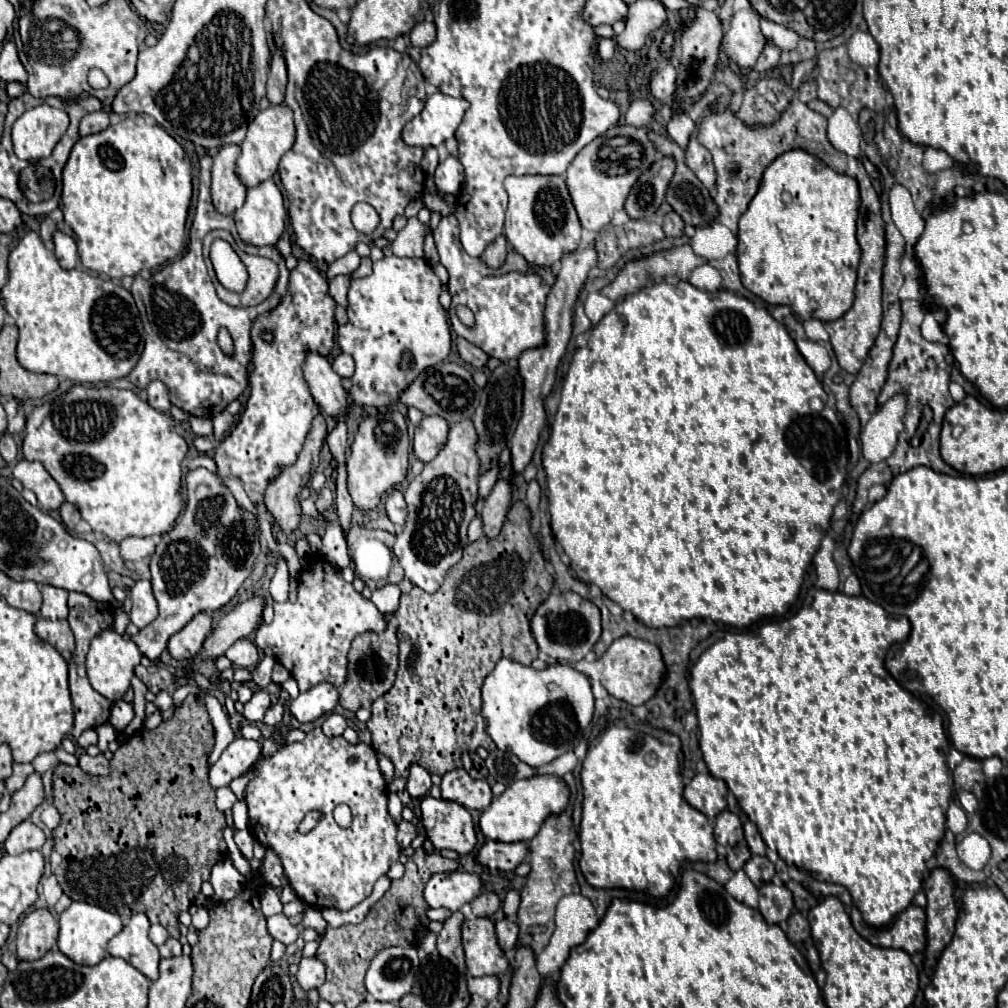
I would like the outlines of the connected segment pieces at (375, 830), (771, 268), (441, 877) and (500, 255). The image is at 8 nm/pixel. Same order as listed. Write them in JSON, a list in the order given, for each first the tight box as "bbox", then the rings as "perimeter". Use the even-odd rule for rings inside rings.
[{"bbox":[245,726,401,910],"perimeter":[[[315,726],[301,742],[283,746],[271,758],[261,758],[255,766],[259,768],[259,774],[245,790],[245,800],[249,806],[249,828],[263,846],[273,848],[279,854],[289,884],[299,894],[299,898],[313,908],[335,910],[351,910],[363,902],[371,894],[373,884],[389,872],[391,864],[395,864],[401,854],[395,838],[397,826],[387,812],[387,784],[379,770],[375,750],[363,742],[353,746],[343,736],[329,738],[321,732],[321,726]],[[337,804],[347,804],[351,808],[353,822],[349,828],[341,828],[333,820],[333,808]],[[311,810],[317,810],[323,816],[311,832],[301,834],[299,824]]]},{"bbox":[737,150,861,322],"perimeter":[[[801,150],[781,154],[765,170],[757,196],[739,220],[737,260],[743,286],[769,304],[789,306],[803,322],[811,318],[821,322],[839,320],[853,304],[857,264],[861,256],[855,238],[857,210],[859,190],[851,176],[833,172],[827,164]]]},{"bbox":[425,872,483,912],"perimeter":[[[443,872],[433,874],[425,886],[425,902],[431,908],[447,908],[451,912],[459,910],[463,904],[471,902],[483,888],[477,874],[469,872]]]},{"bbox":[481,236,507,268],"perimeter":[[[497,236],[489,246],[487,250],[483,252],[481,260],[489,266],[489,268],[499,268],[507,258],[507,242],[505,242],[505,236]]]}]

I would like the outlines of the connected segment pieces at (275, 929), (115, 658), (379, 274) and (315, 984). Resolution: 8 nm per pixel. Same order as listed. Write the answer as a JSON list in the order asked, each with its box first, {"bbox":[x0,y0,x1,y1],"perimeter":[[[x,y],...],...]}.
[{"bbox":[267,914,299,944],"perimeter":[[[275,914],[267,918],[267,930],[275,940],[281,940],[283,944],[293,944],[299,938],[299,932],[289,922],[285,914]]]},{"bbox":[87,630,141,700],"perimeter":[[[105,630],[91,640],[91,648],[87,652],[87,676],[91,686],[101,696],[105,696],[107,700],[119,700],[131,686],[133,670],[139,662],[141,662],[141,652],[131,640],[125,640],[115,630]]]},{"bbox":[337,256,451,406],"perimeter":[[[385,256],[373,262],[373,274],[351,282],[347,324],[337,328],[337,344],[343,352],[351,354],[355,360],[355,374],[351,376],[353,388],[347,394],[351,406],[391,406],[397,404],[401,394],[411,386],[411,382],[429,366],[445,360],[451,352],[451,328],[445,318],[445,310],[439,304],[441,280],[435,276],[427,260],[423,258],[399,258]]]},{"bbox":[297,956,325,992],"perimeter":[[[317,956],[301,958],[297,982],[305,992],[311,988],[319,988],[325,982],[325,964]]]}]

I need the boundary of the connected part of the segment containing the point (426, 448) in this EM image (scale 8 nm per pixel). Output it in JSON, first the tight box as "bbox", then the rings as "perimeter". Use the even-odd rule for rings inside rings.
{"bbox":[413,416,449,464],"perimeter":[[[425,416],[417,424],[415,436],[413,436],[415,458],[421,460],[423,464],[431,462],[437,456],[437,452],[443,448],[447,430],[449,430],[449,426],[439,416]]]}

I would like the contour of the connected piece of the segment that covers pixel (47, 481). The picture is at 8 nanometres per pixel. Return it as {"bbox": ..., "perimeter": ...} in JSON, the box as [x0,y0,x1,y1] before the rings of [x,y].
{"bbox":[13,458,65,510],"perimeter":[[[21,458],[13,468],[13,478],[17,478],[23,484],[23,488],[33,490],[39,504],[45,510],[57,510],[65,500],[59,484],[49,476],[41,462],[29,462]]]}

